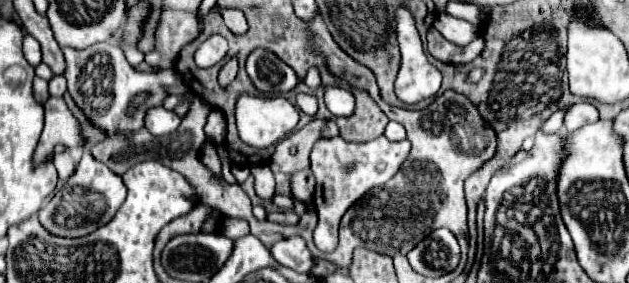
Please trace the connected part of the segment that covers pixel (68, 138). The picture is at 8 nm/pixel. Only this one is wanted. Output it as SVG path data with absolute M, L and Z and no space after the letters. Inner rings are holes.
M49 96L49 100L43 104L45 108L45 128L39 138L37 150L35 150L35 164L45 162L53 156L53 148L57 144L67 144L71 148L81 146L77 120L67 110L63 98Z

